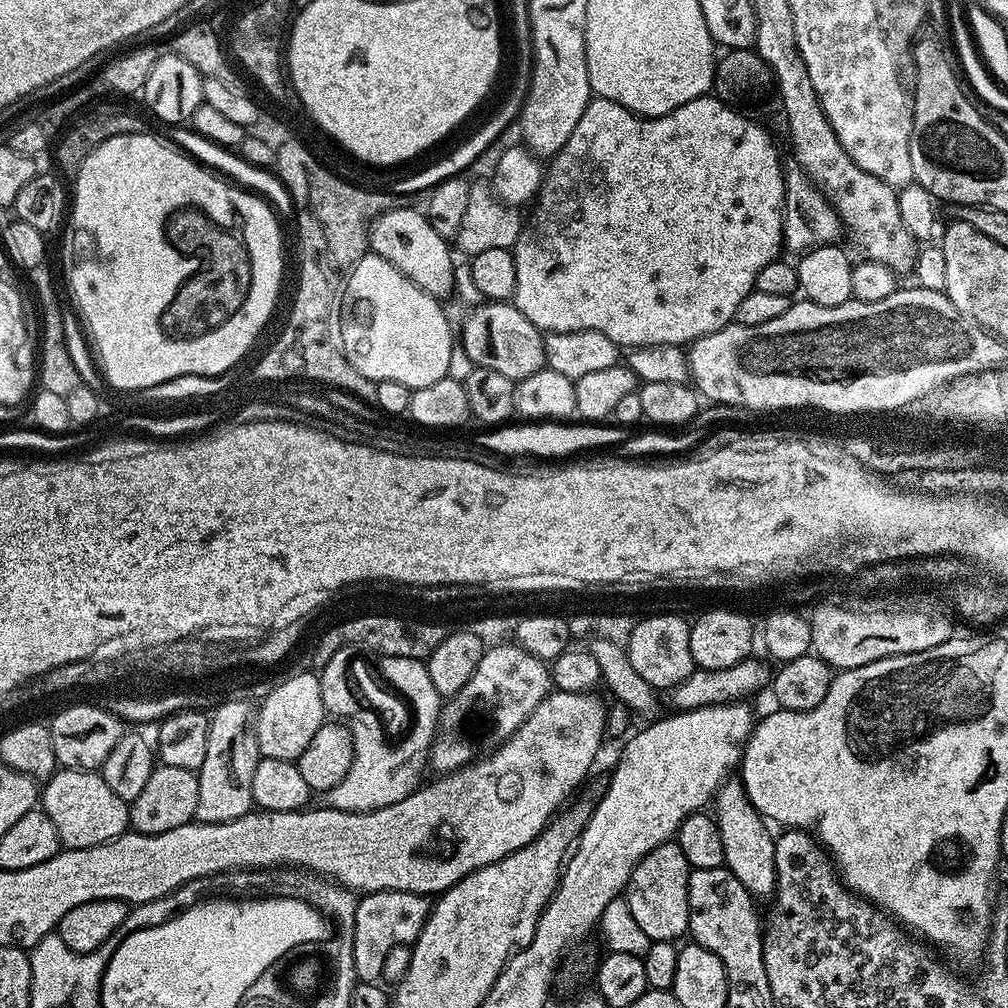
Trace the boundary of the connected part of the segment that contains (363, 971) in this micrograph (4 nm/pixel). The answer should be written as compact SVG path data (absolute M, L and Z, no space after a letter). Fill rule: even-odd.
M370 892L361 895L354 914L354 970L357 981L377 983L382 977L382 962L394 946L413 945L428 917L430 900L418 892Z

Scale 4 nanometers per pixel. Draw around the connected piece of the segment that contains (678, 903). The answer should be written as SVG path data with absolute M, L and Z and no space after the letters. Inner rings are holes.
M674 842L650 850L650 854L646 854L646 858L642 858L642 862L638 862L626 889L626 899L630 906L630 914L634 914L634 922L638 922L638 927L648 935L649 941L670 940L676 942L679 941L680 935L683 937L687 933L690 918L688 909L689 871L686 854L682 854L682 850Z

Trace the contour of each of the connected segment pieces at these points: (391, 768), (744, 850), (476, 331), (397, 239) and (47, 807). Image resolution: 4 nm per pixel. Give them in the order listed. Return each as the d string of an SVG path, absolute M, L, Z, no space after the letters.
M390 656L383 657L379 663L381 674L389 680L387 683L410 705L411 727L403 738L393 742L385 735L375 711L361 710L351 717L354 762L350 762L346 778L342 778L334 790L326 793L327 803L338 810L373 812L382 806L394 806L394 802L402 802L402 798L421 787L420 775L424 768L426 772L429 767L428 751L432 749L436 737L442 698L438 690L434 690L434 682L430 682L427 663L414 658Z
M728 778L717 789L714 797L714 819L718 830L722 834L722 850L724 851L724 863L728 871L746 886L746 890L752 897L771 897L776 891L776 871L774 870L774 846L776 836L763 816L746 794L743 784L739 779Z
M481 302L468 314L464 329L459 329L458 340L475 367L498 370L498 374L506 374L513 382L530 378L530 374L545 367L544 336L526 314L518 311L515 303Z
M395 206L388 212L377 215L368 225L369 249L402 270L410 282L437 298L451 297L455 289L457 265L452 262L452 252L448 246L449 241L434 230L428 216L423 211L415 212L412 208Z
M60 768L48 777L42 788L42 810L50 822L54 822L54 830L58 830L58 838L64 848L89 848L118 838L129 831L128 809L126 801L106 786L99 771Z

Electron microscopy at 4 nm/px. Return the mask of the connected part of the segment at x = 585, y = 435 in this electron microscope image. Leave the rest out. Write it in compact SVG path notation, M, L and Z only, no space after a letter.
M539 421L520 422L520 425L507 424L495 427L481 437L477 437L477 444L481 448L489 449L502 456L535 456L537 459L568 456L590 448L604 446L618 446L628 437L627 431L614 424L599 424L596 422L561 422Z

